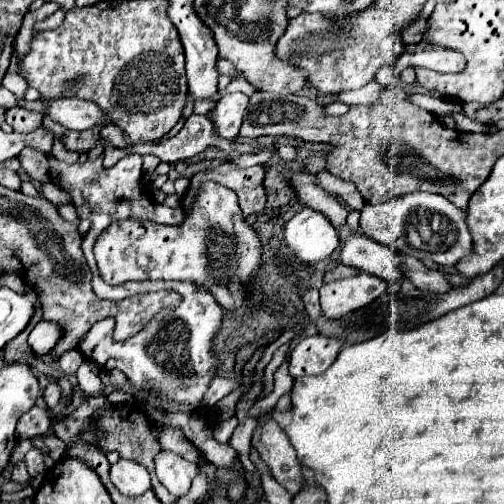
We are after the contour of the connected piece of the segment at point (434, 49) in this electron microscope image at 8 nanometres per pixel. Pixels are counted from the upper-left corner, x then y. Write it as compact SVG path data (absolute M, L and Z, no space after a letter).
M423 40L419 44L407 46L405 56L401 56L397 66L394 66L394 76L399 76L407 66L425 66L437 72L461 72L461 68L465 66L465 60L459 52L427 44Z

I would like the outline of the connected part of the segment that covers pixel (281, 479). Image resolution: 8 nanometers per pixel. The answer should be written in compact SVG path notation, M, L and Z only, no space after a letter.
M273 418L259 422L253 432L253 448L259 452L261 460L271 468L273 478L283 488L287 488L291 494L301 490L301 466L297 462L295 450L291 450L287 434Z

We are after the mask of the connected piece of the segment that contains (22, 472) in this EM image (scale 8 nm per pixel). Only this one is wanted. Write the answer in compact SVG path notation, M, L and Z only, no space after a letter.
M17 462L17 464L13 464L11 480L17 482L17 484L27 484L27 482L29 482L29 474L27 474L27 468L25 468L25 462Z

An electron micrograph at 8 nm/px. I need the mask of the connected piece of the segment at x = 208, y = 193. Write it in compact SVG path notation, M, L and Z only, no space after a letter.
M205 182L203 190L191 204L191 210L185 212L181 226L161 226L137 220L113 222L95 244L95 260L107 284L123 284L129 280L189 280L205 286L215 296L219 306L241 316L245 310L243 304L247 298L247 282L261 264L261 240L257 232L249 224L245 224L235 192L223 188L221 184Z

